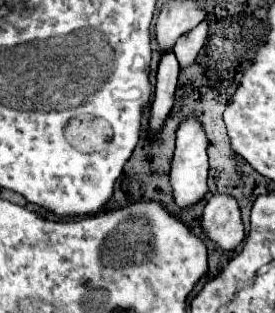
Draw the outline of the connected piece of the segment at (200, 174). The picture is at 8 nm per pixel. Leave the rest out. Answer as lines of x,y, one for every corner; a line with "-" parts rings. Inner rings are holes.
188,115
176,129
176,153
172,161
172,171
170,171
170,183
174,189
174,201
180,209
190,207
204,199
204,193
208,191
206,177
208,177
208,137
196,115

